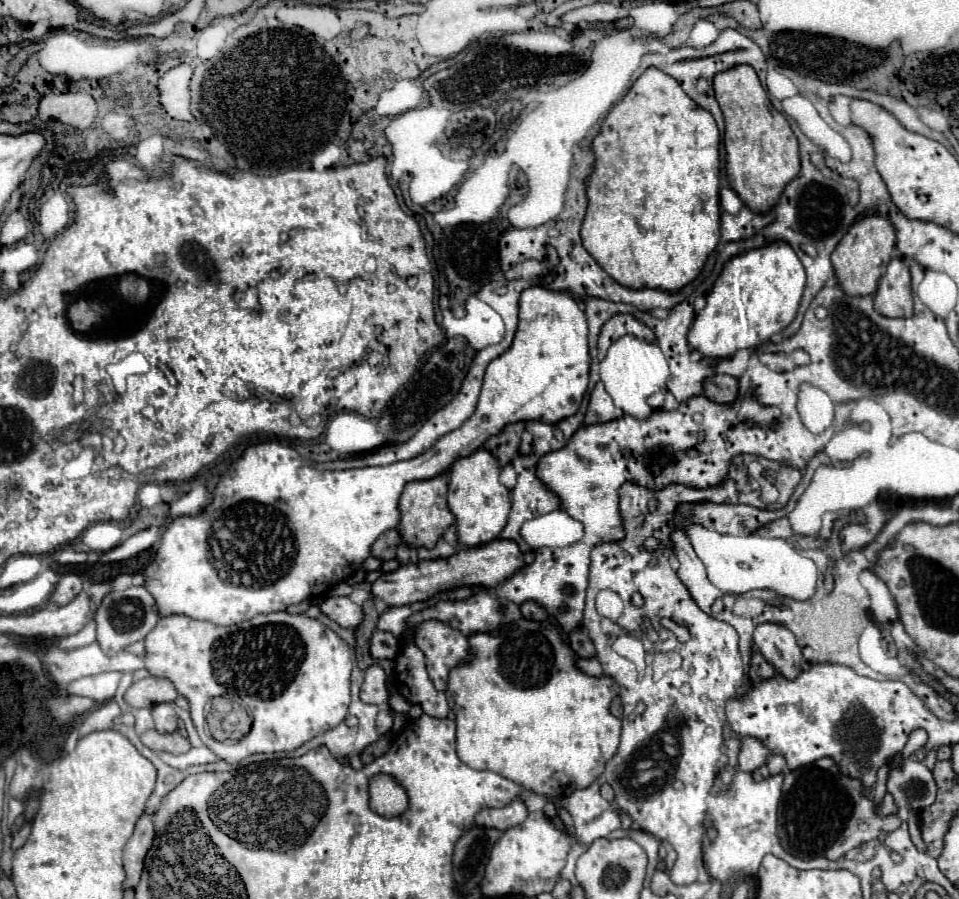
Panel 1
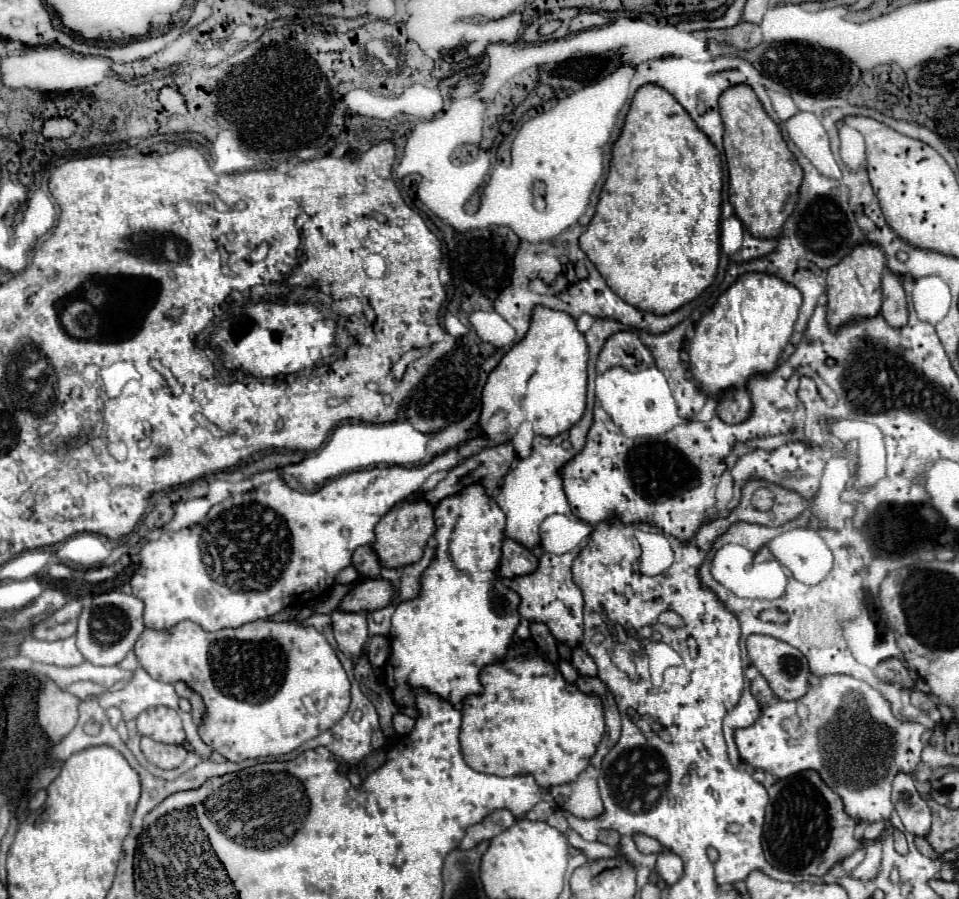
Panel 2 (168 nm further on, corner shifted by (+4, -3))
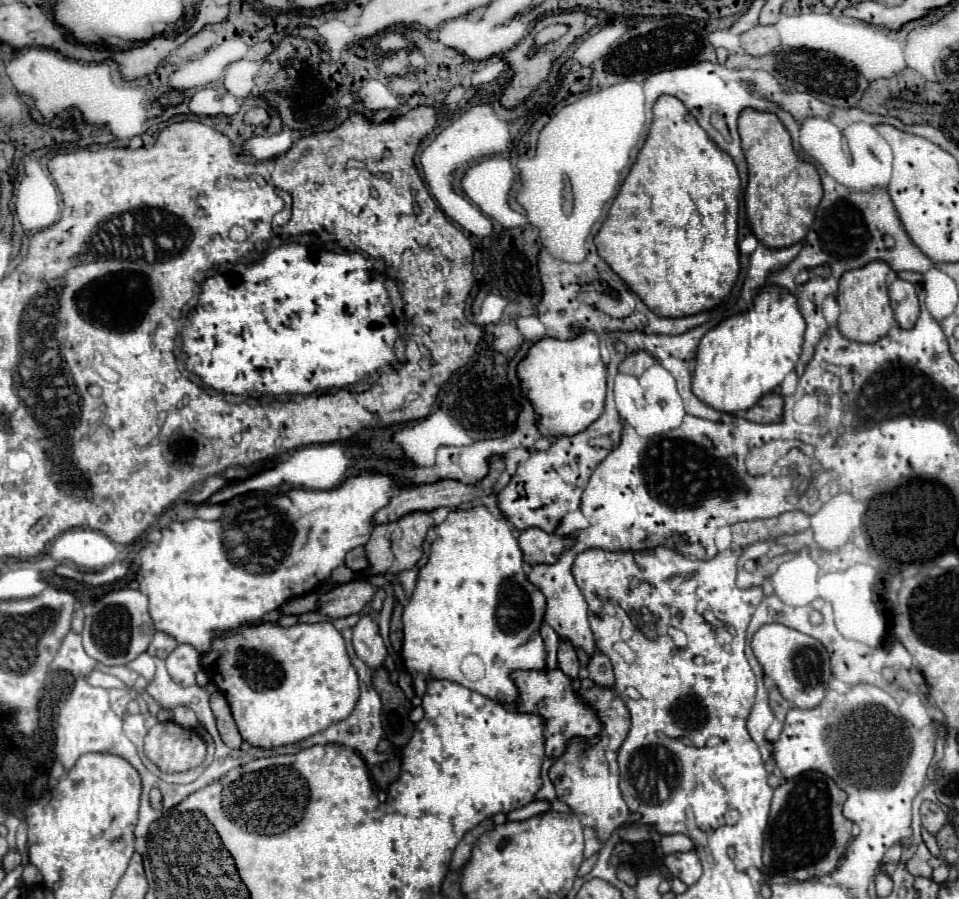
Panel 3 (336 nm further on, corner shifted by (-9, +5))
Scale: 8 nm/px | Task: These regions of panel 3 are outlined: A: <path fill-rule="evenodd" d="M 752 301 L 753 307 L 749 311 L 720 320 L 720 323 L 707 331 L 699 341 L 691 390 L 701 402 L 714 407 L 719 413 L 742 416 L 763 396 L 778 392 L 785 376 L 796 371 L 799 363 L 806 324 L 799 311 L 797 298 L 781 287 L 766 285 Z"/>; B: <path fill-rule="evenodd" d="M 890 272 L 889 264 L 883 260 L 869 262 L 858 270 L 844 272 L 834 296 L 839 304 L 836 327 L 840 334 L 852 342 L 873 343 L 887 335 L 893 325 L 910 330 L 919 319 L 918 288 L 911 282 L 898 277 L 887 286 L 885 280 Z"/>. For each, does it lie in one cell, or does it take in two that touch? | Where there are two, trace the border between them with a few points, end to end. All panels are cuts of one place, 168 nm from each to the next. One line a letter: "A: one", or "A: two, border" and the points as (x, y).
A: one
B: two, border (888, 287), (887, 293), (890, 308), (896, 324)

